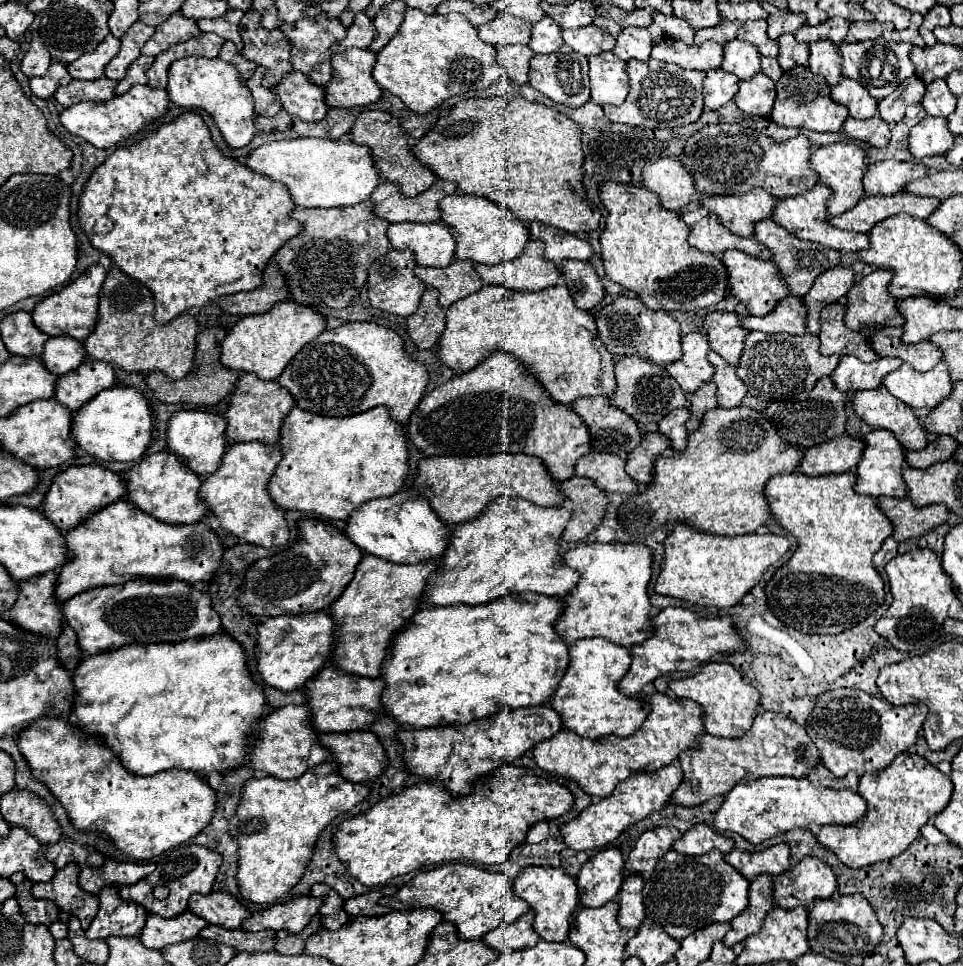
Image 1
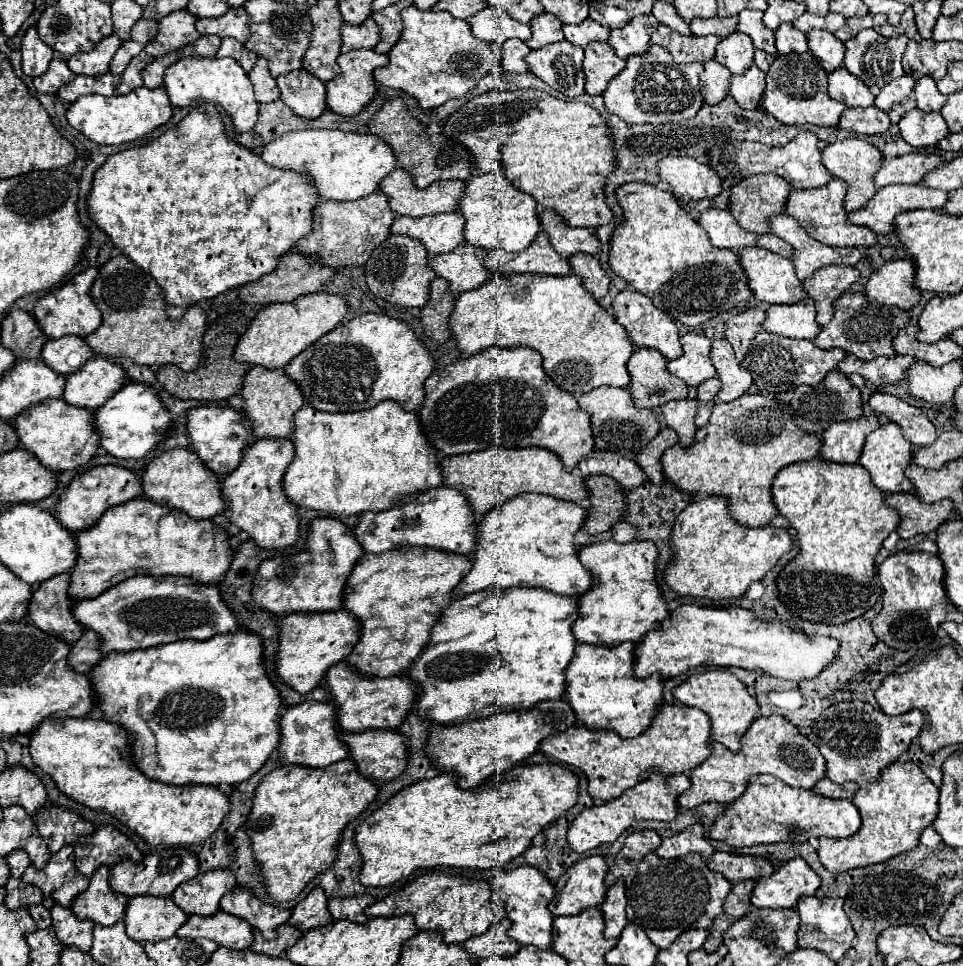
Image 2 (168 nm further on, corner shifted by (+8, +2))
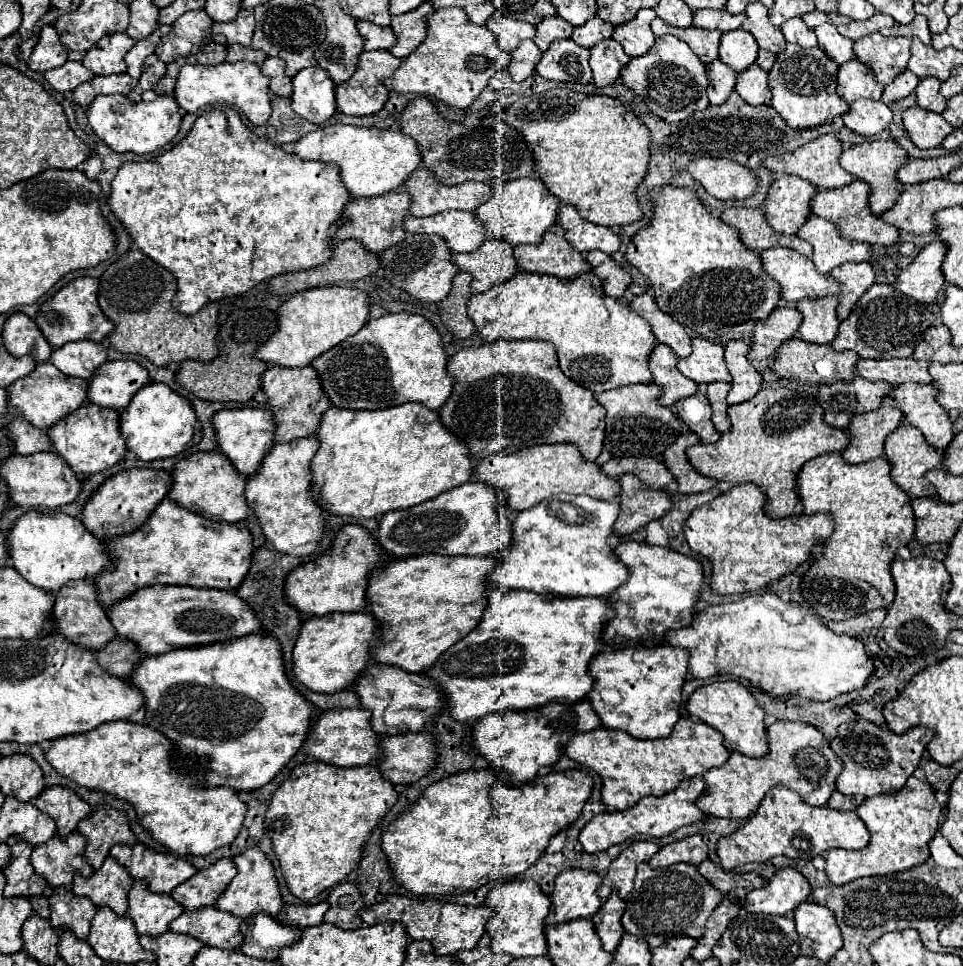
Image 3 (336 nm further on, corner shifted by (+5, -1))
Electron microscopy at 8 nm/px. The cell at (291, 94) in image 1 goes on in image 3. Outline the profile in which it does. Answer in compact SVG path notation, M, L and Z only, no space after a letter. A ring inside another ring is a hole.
M321 67L303 69L293 77L291 107L303 119L321 125L337 111L333 89L335 83L329 79L327 71Z

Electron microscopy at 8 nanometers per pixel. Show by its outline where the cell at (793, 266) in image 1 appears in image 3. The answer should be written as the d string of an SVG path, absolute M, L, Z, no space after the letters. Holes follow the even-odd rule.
M811 215L811 219L801 225L797 237L807 239L813 245L811 261L821 275L827 275L833 267L839 267L843 263L871 261L871 247L867 243L839 237L839 229L835 229L833 223L815 215Z

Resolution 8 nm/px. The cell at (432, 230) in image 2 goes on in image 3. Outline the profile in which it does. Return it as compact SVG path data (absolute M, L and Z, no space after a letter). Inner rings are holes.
M447 211L447 213L439 213L433 217L405 217L403 221L403 231L407 233L427 233L427 235L439 235L445 239L447 247L451 249L451 253L471 253L475 251L483 241L485 241L485 231L483 225L475 219L473 211Z

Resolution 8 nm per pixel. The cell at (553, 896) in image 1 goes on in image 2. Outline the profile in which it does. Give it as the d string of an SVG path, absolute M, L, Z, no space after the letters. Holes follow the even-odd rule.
M518 866L508 870L492 880L492 901L502 902L506 914L512 922L508 936L522 946L536 946L536 948L550 948L552 942L552 920L554 916L548 910L550 900L554 898L554 886L548 878L544 878L538 868L532 866Z

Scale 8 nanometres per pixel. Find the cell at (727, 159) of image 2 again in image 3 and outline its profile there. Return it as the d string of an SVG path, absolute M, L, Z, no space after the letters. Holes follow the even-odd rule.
M821 135L819 139L805 143L803 147L795 149L793 153L773 155L773 157L763 159L763 167L767 167L771 173L777 173L777 175L783 175L783 173L799 175L801 179L807 179L817 189L837 189L837 187L849 185L853 181L853 175L839 167L839 155L841 155L839 139L835 135Z

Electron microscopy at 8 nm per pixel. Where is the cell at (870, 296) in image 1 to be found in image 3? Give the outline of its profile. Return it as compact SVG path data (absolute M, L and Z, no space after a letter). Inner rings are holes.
M933 241L905 269L901 269L901 273L897 275L897 279L891 287L895 287L895 291L899 291L901 294L919 301L919 303L935 303L939 293L943 293L943 285L945 285L943 273L939 271L941 261L943 261L943 243Z

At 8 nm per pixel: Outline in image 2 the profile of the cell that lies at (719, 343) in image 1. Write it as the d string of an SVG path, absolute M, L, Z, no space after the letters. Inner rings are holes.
M748 308L746 312L734 316L728 320L728 328L726 328L726 338L730 340L736 358L744 360L744 356L748 354L748 348L752 344L752 338L762 332L762 322L764 322L766 310L762 308Z

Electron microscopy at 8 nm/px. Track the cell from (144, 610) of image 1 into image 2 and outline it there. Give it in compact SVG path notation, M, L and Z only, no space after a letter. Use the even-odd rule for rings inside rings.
M134 576L128 578L116 588L108 588L108 592L102 592L96 600L80 600L74 604L74 618L94 632L100 632L102 636L102 652L130 652L130 650L144 650L176 640L208 640L214 634L226 634L240 626L236 616L232 616L232 610L224 604L220 592L216 586L202 586L196 584L190 578L182 576Z

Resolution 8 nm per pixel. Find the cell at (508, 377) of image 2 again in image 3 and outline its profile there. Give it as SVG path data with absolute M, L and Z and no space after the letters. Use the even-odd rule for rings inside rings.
M501 339L483 343L481 347L467 347L451 357L447 371L455 379L455 385L451 397L439 409L439 419L447 431L467 443L471 459L483 459L499 451L517 451L537 443L575 443L585 461L595 461L599 457L605 433L605 411L591 391L579 387L559 371L555 347L551 343Z

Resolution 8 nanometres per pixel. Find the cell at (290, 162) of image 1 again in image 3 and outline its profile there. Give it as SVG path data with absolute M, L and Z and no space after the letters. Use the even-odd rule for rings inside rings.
M329 125L325 129L307 133L295 143L293 155L305 161L337 163L341 181L351 197L375 197L395 191L421 163L419 149L411 137L399 131L365 129L353 125Z

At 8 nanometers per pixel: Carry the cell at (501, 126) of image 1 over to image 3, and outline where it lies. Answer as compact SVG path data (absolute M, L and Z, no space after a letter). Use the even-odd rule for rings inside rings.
M551 89L505 107L501 121L513 127L535 159L535 175L561 205L573 205L583 219L603 227L623 227L641 217L635 189L649 163L649 133L619 101Z

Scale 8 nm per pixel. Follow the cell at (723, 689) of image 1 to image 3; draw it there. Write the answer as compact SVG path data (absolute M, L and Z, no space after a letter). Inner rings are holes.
M721 681L699 687L691 693L687 701L687 711L711 725L713 729L723 733L723 745L729 751L739 751L747 757L763 757L767 753L767 739L765 739L765 711L757 705L755 697L739 683L739 681Z

